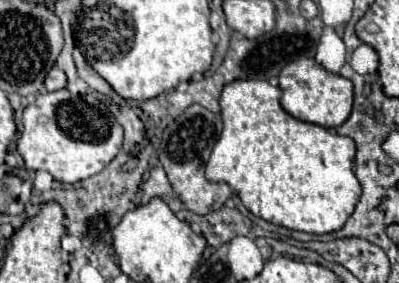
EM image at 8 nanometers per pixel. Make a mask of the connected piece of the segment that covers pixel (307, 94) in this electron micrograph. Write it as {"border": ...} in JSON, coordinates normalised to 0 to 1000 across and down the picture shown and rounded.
{"border":[[[752,201],[732,223],[722,223],[702,265],[702,314],[707,314],[707,378],[717,399],[752,428],[792,435],[807,449],[852,449],[877,392],[882,392],[882,286],[822,258],[792,208],[782,201]]]}

